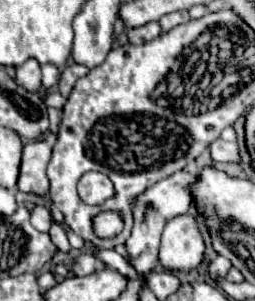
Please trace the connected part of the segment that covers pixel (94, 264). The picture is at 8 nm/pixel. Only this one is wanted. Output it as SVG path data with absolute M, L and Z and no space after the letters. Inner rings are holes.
M87 253L77 255L73 259L73 263L71 263L73 275L91 275L91 273L101 271L101 269L105 269L105 263L99 261L99 259L95 259L95 257L91 257L91 255L87 255Z

